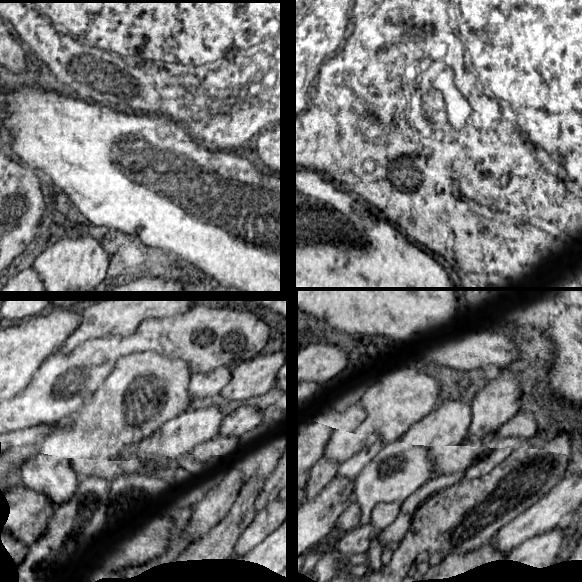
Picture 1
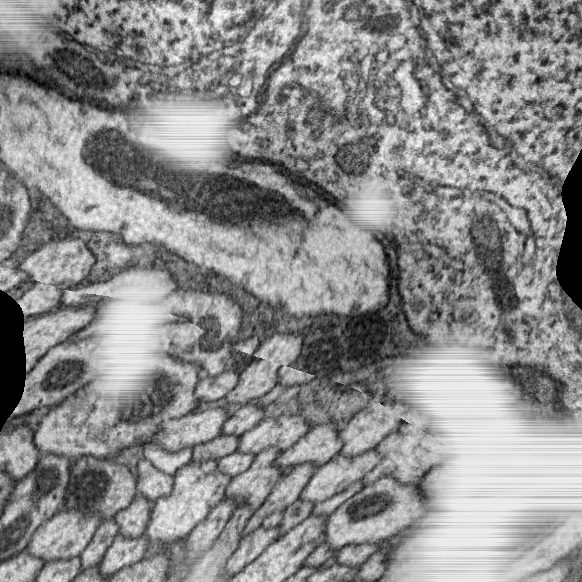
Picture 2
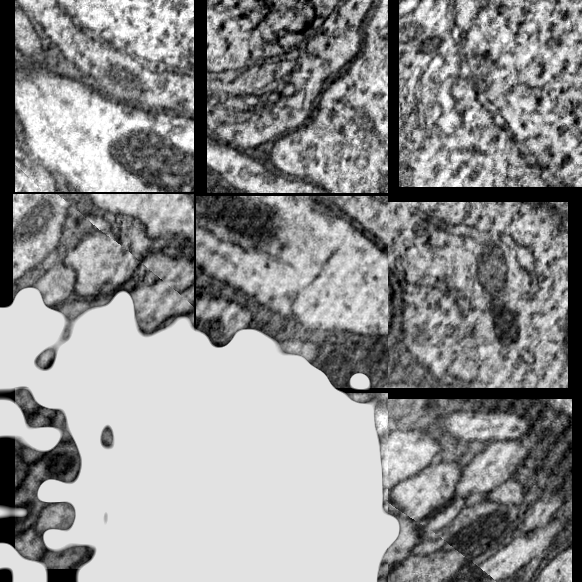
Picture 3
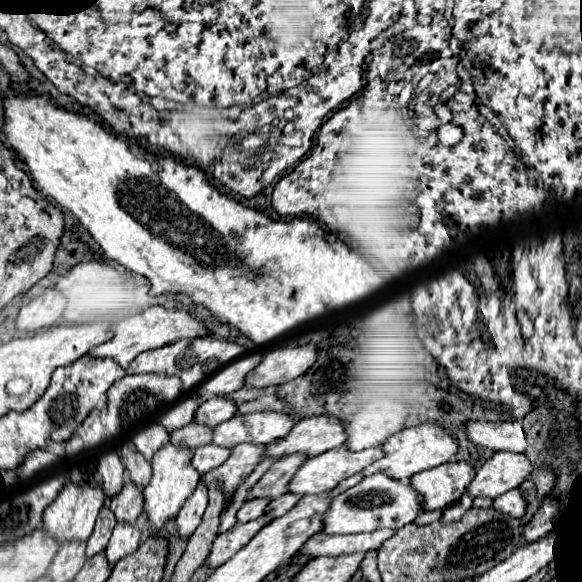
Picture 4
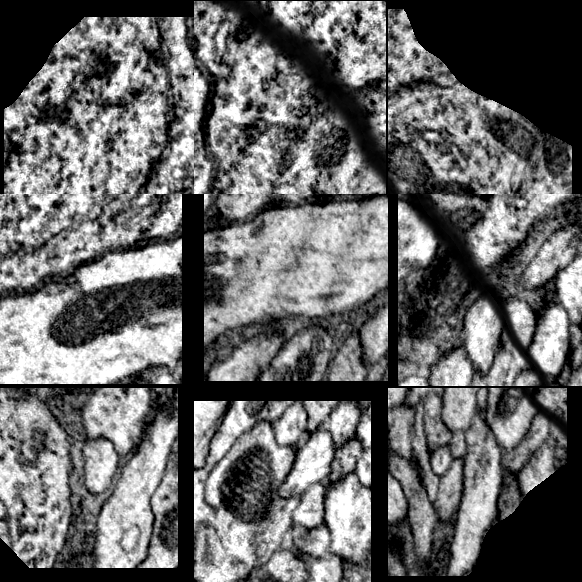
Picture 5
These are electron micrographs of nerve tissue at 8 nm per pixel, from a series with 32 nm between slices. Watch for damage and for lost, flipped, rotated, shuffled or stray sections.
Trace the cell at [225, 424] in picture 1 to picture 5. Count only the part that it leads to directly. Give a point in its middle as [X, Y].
[345, 417]

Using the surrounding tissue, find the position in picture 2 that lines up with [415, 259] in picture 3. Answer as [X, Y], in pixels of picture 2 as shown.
[404, 222]

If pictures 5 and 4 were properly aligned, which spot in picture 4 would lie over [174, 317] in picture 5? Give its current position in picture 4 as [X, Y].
[188, 265]

